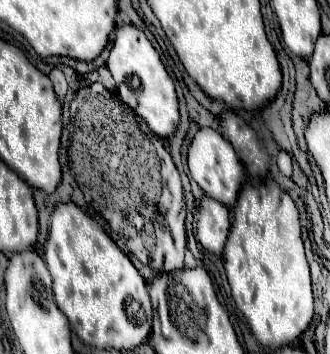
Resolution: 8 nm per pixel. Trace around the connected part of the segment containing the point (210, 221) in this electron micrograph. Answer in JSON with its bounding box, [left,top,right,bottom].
[197,197,229,255]

